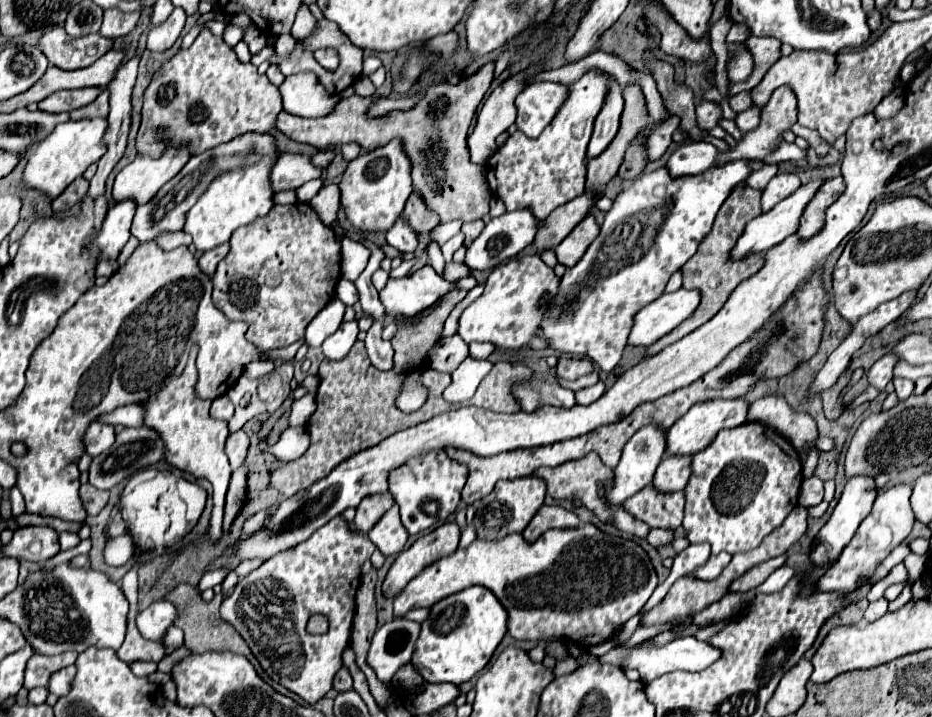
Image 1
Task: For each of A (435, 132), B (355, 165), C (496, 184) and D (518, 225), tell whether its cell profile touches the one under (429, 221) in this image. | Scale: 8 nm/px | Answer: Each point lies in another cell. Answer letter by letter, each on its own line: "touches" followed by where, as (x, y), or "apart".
A: touches (426, 206)
B: touches (405, 203)
C: apart
D: apart

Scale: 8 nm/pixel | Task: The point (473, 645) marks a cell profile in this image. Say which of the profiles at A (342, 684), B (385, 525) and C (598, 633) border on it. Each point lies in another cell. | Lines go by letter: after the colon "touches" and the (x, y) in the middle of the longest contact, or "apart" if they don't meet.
A: apart
B: apart
C: touches (490, 591)

